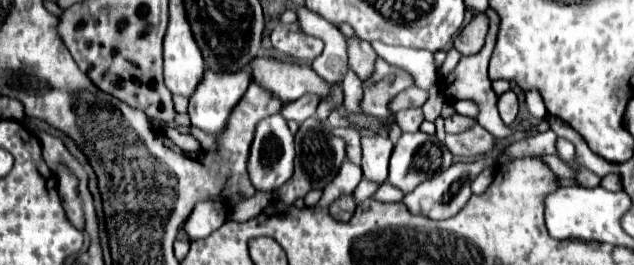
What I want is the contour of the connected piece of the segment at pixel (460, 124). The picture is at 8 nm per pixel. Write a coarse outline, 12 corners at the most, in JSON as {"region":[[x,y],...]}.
{"region":[[460,114],[446,118],[446,134],[458,134],[474,124],[474,118]]}

